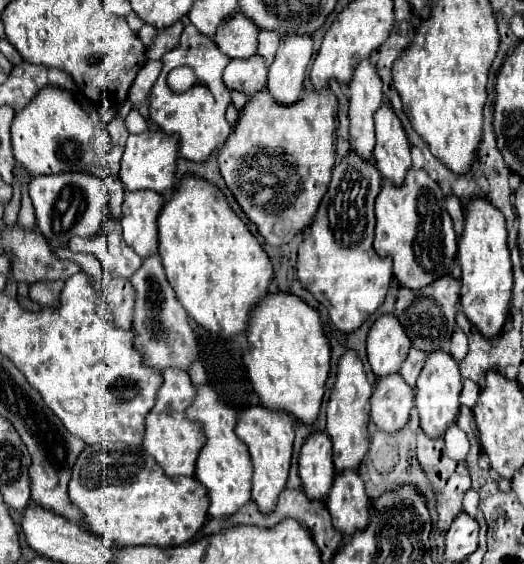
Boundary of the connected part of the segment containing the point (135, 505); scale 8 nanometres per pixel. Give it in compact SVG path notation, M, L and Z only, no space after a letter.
M121 442L85 446L73 468L73 478L69 482L69 498L73 506L83 514L87 530L95 532L101 538L115 540L119 546L181 546L203 528L209 508L207 490L205 486L201 486L201 482L195 482L193 478L167 478L157 466L157 462L147 452L143 452L143 448L131 448Z

